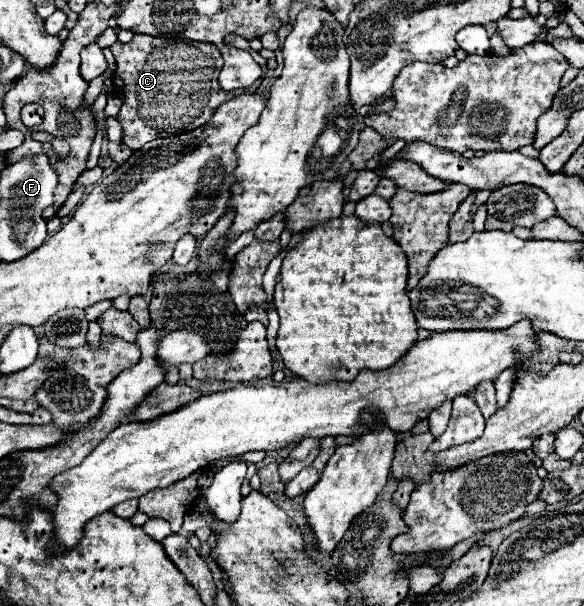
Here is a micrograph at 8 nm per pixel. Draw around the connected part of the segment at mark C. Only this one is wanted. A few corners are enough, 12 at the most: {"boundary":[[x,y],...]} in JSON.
{"boundary":[[113,44],[123,142],[199,126],[219,88],[215,44]]}

